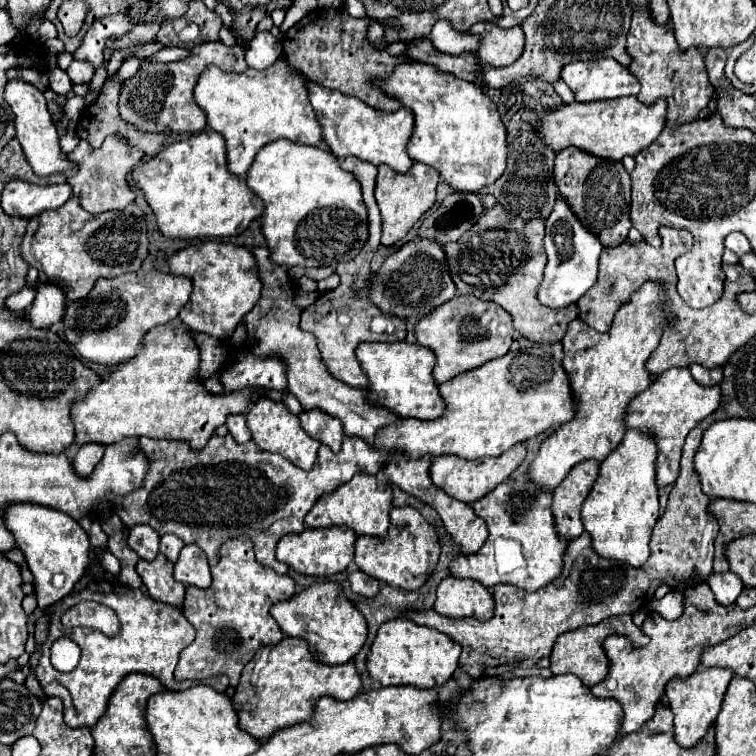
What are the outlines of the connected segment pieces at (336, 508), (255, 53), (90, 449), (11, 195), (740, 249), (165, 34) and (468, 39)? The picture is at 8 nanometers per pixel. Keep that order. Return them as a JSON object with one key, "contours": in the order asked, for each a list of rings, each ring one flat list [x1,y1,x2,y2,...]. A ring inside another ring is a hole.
{"contours":[[[355,474,349,482,337,486,331,494,323,494,305,516,305,524,309,528,349,526,357,534,385,536,389,530,391,500,393,500,393,490,387,482,379,482,377,476,369,476,369,474]],[[265,30,265,32,259,32,259,34,247,44,245,60,247,60,249,68,265,70,265,68,271,66,281,54,283,54,281,42,279,42,269,30]],[[83,444,77,452,77,456,73,458,73,466,77,472,81,472,81,476,89,476,93,472,93,468,97,466,97,462,103,458,105,454,105,446,103,444]],[[23,180,7,182,1,198,1,208,11,216,33,218,45,210,61,208,71,198,71,184,31,184]],[[740,232,730,233,725,238,724,246,739,257,753,251,747,238]],[[163,20,159,34,155,36,155,40,147,42,147,44,161,44,161,46,175,46,177,44,177,30,175,30,175,20]],[[439,20,429,34,429,40,433,42,433,46,439,52,447,52,451,56,475,54,481,46,481,38,483,36,479,36,479,34,469,34,469,32,455,30,449,20]]]}

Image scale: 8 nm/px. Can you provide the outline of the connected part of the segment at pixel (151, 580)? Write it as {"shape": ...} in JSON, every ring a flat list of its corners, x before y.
{"shape":[[157,554,155,560,139,560,135,566,143,584,147,586,151,598,161,600,171,606,181,606,185,596,185,584,173,578,173,562,163,554]]}

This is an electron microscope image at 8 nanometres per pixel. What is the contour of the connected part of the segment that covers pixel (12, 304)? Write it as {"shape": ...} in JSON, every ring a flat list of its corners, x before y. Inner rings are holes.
{"shape":[[37,284,35,286,23,286,17,294,11,294,7,298,5,306,11,310,25,310,31,306,31,300,35,298,35,294,37,294]]}

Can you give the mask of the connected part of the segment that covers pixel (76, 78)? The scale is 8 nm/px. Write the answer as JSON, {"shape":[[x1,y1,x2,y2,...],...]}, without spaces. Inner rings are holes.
{"shape":[[73,60,67,68,67,76,71,78,73,84,89,84,95,74,95,68,87,60]]}

